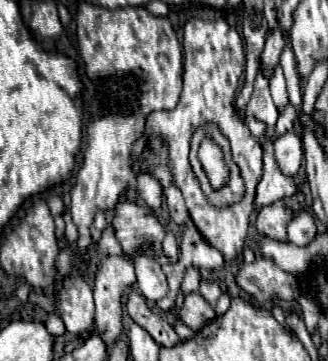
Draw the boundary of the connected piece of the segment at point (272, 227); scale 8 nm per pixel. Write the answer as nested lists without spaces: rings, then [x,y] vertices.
[[[295,194],[291,200],[283,200],[283,202],[275,202],[271,206],[265,206],[259,210],[257,214],[257,232],[273,238],[273,240],[287,240],[287,232],[285,226],[287,222],[303,208],[303,194]]]

